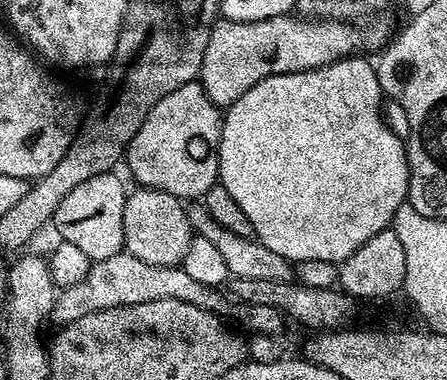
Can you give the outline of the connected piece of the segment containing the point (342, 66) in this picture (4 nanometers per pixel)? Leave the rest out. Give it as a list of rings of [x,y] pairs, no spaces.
[[[350,57],[341,59],[338,63],[332,63],[327,67],[317,67],[313,71],[296,71],[295,73],[287,73],[286,75],[272,75],[263,81],[259,81],[251,89],[247,89],[247,93],[243,93],[243,97],[239,97],[239,101],[235,101],[224,112],[221,121],[221,140],[219,141],[219,149],[217,150],[217,161],[219,164],[219,183],[227,189],[227,193],[231,193],[231,197],[235,197],[235,202],[239,204],[239,209],[243,209],[243,213],[247,213],[247,221],[251,221],[253,233],[258,243],[267,245],[267,249],[271,249],[271,253],[279,253],[279,257],[292,261],[294,264],[303,261],[331,261],[340,264],[342,259],[351,257],[351,253],[355,253],[355,249],[359,249],[359,245],[363,245],[367,241],[371,241],[371,237],[375,237],[375,233],[386,230],[392,224],[395,213],[400,207],[406,206],[407,196],[409,193],[409,157],[407,154],[406,144],[385,124],[385,119],[381,116],[381,99],[383,100],[383,92],[379,81],[377,80],[377,68],[371,62],[361,59],[365,57]]]

